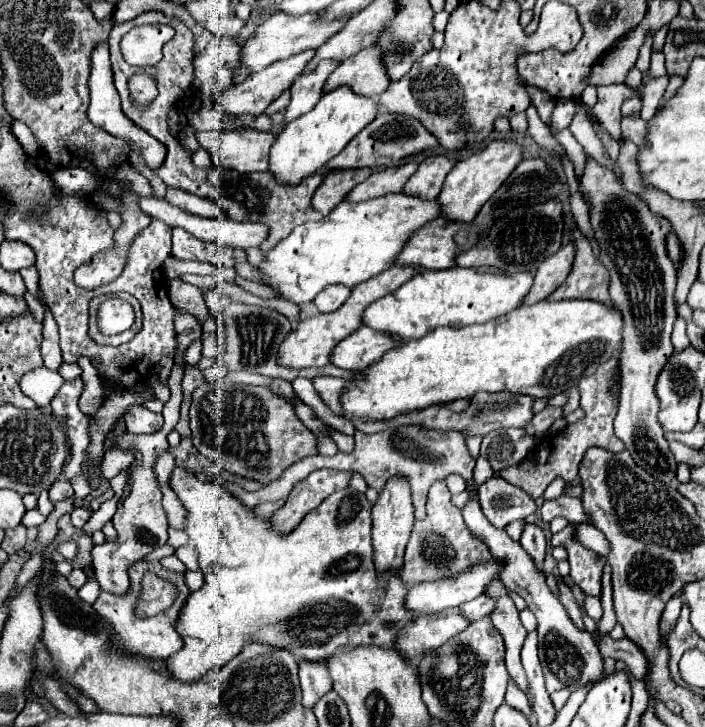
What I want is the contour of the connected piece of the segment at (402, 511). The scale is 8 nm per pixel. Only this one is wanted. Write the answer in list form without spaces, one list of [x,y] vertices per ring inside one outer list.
[[[392,476],[384,488],[378,492],[376,504],[372,508],[372,546],[374,546],[374,560],[380,572],[384,570],[398,570],[402,566],[404,548],[408,544],[408,536],[414,528],[414,506],[412,506],[412,492],[410,484],[404,476]]]

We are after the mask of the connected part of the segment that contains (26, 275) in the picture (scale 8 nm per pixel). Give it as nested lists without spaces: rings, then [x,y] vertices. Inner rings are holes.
[[[32,266],[32,268],[24,268],[24,270],[20,270],[20,274],[22,274],[22,278],[24,278],[24,282],[26,282],[26,288],[28,288],[28,292],[44,306],[44,308],[48,308],[46,306],[46,302],[40,298],[40,288],[38,288],[38,272],[36,272],[36,268]]]

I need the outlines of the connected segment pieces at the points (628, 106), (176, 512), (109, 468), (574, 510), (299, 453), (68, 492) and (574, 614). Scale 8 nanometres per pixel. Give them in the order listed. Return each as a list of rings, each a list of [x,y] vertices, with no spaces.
[[[632,97],[624,102],[621,108],[623,116],[629,116],[640,113],[642,106],[641,99],[639,97]]]
[[[158,484],[158,486],[162,490],[162,506],[164,506],[166,514],[168,514],[170,526],[172,528],[182,528],[184,526],[184,514],[186,514],[184,506],[180,504],[180,500],[176,498],[176,494],[170,488],[166,488],[164,484]]]
[[[112,448],[104,454],[102,458],[102,464],[100,464],[100,472],[106,480],[112,480],[118,472],[122,472],[124,468],[128,468],[132,464],[134,456],[132,454],[126,454],[124,450],[120,448]]]
[[[570,496],[544,500],[540,512],[542,512],[544,522],[550,522],[556,516],[564,516],[568,522],[588,522],[588,516],[584,516],[584,510],[580,508],[580,500],[570,498]]]
[[[206,382],[206,384],[198,386],[192,394],[190,428],[192,428],[194,446],[198,448],[198,452],[202,456],[206,456],[212,462],[222,464],[224,470],[228,470],[230,474],[254,478],[264,484],[280,478],[280,474],[292,462],[296,462],[304,456],[316,454],[314,434],[296,416],[294,406],[262,386],[234,386],[232,382],[226,382],[226,384],[208,384]]]
[[[56,480],[56,484],[50,488],[50,500],[52,502],[60,502],[64,498],[70,498],[74,494],[72,486],[68,480]]]
[[[561,580],[558,581],[558,588],[560,591],[560,602],[564,606],[568,616],[572,618],[572,622],[582,630],[584,624],[582,624],[582,610],[574,599],[571,589]]]

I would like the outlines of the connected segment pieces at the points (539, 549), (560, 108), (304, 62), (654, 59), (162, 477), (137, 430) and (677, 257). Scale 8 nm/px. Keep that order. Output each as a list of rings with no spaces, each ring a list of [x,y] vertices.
[[[526,522],[522,536],[520,536],[520,544],[524,550],[528,550],[528,554],[536,560],[538,568],[542,570],[542,560],[546,554],[546,540],[544,540],[544,532],[540,526]]]
[[[560,98],[556,102],[556,112],[552,116],[552,124],[556,124],[556,128],[568,128],[574,114],[576,114],[576,102],[572,98]]]
[[[304,50],[292,58],[286,60],[278,60],[274,64],[270,64],[268,68],[254,72],[252,76],[248,76],[242,84],[238,86],[230,86],[224,92],[218,91],[216,102],[222,104],[226,114],[262,114],[270,102],[274,102],[284,90],[288,90],[292,86],[292,82],[304,72],[304,68],[310,64],[310,60],[316,56],[316,50]]]
[[[652,52],[649,74],[653,77],[667,74],[663,52]]]
[[[160,452],[160,454],[156,456],[156,462],[154,462],[154,474],[158,476],[160,482],[168,484],[168,476],[170,476],[170,472],[172,472],[174,466],[176,466],[174,456],[172,456],[170,452]]]
[[[134,404],[126,408],[124,422],[126,422],[126,430],[132,434],[152,434],[162,428],[164,420],[162,420],[162,414],[150,412],[142,404]]]
[[[676,234],[668,236],[668,252],[670,252],[672,260],[674,260],[674,266],[678,266],[678,262],[682,260],[682,248],[680,248],[680,244],[676,240]]]

